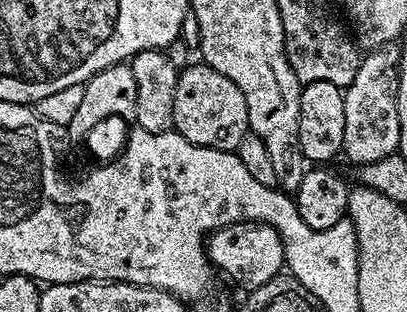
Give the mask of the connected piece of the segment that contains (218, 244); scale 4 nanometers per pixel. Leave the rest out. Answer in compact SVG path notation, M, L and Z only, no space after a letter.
M257 220L229 224L211 232L204 244L206 254L219 273L227 272L240 287L253 290L283 275L286 268L284 246L272 225Z

